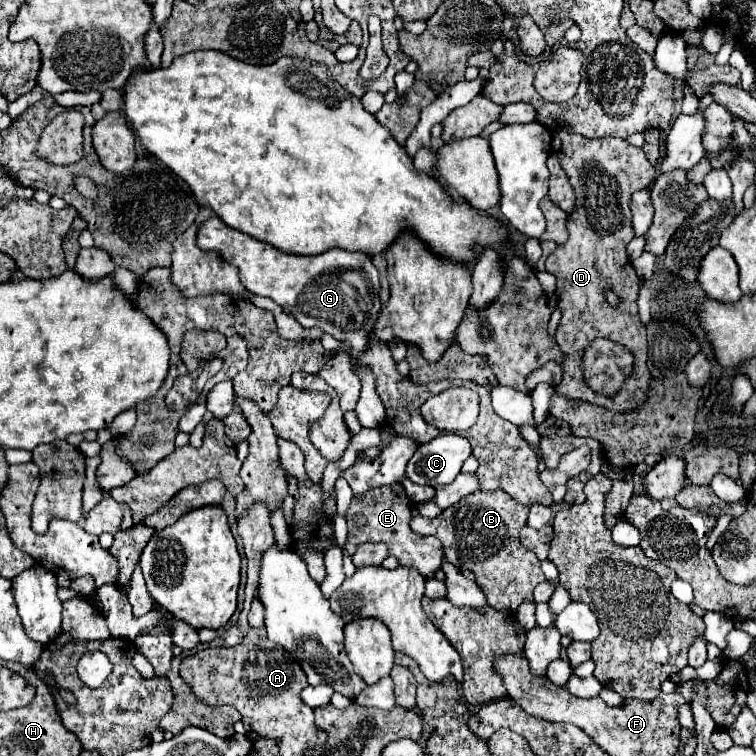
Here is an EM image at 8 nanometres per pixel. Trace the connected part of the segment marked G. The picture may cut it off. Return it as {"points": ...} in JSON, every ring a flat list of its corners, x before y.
{"points":[[212,216,208,222,202,224,198,232,198,246,204,250,216,250,226,262,238,266,240,282,248,292,272,298,304,328,318,326,322,332,328,332,336,340,350,342,350,360,354,362,354,372,362,382,360,400,354,412,364,428,378,428,386,424,386,408,376,392,372,368,360,362,360,356,366,352,368,334,378,320,378,312,382,308,378,294,380,274,368,254,348,252,342,248,332,248,316,256,286,254,266,242,260,242,244,232,230,228,218,216]]}

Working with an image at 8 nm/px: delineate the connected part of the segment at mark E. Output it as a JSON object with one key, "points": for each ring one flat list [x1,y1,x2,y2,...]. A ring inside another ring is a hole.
{"points":[[382,486,378,490,370,490,364,496,354,496,346,522,348,522,348,540,346,550,352,554,358,544,364,542,382,542,388,548,388,556,394,556,400,566,418,570,424,578,432,578,436,570,444,564,444,550,438,538,434,536,420,536,410,530,408,522,412,518,414,502,406,498,402,486],[358,516,366,520,364,526,358,526]]}

